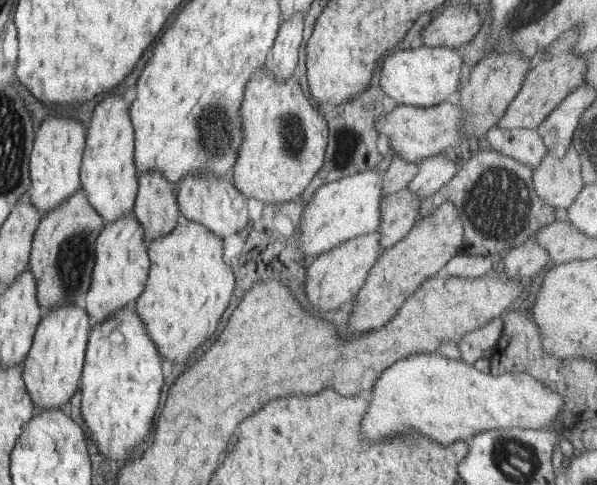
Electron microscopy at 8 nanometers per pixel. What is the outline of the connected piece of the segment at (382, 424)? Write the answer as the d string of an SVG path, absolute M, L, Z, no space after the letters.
M430 352L430 353L417 353L417 355L412 355L409 359L401 359L401 361L396 361L393 365L390 365L382 374L379 379L375 382L375 389L371 389L373 395L371 395L371 407L369 411L365 413L365 419L363 419L363 431L367 435L367 439L371 441L379 441L381 437L389 435L389 433L397 433L397 435L405 435L409 432L417 432L419 434L425 434L429 437L425 442L437 442L441 444L451 444L459 440L468 441L474 435L481 433L482 431L489 431L490 429L509 429L510 427L521 427L527 429L541 429L550 430L550 425L552 421L560 414L562 407L565 405L563 396L556 392L556 387L550 383L540 380L540 373L538 371L518 370L509 372L503 375L493 375L491 373L484 373L479 371L473 366L473 364L468 364L461 359L450 359L447 356L441 355L440 353Z

